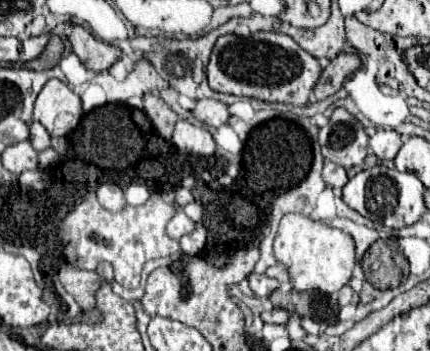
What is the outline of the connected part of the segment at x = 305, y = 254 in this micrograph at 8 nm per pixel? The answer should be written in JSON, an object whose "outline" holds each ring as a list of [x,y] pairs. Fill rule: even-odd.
{"outline":[[[285,214],[277,236],[275,236],[275,256],[281,264],[289,268],[289,276],[295,290],[321,290],[321,292],[337,292],[341,290],[357,264],[355,256],[355,240],[351,234],[327,226],[319,220],[313,220],[305,214]]]}

